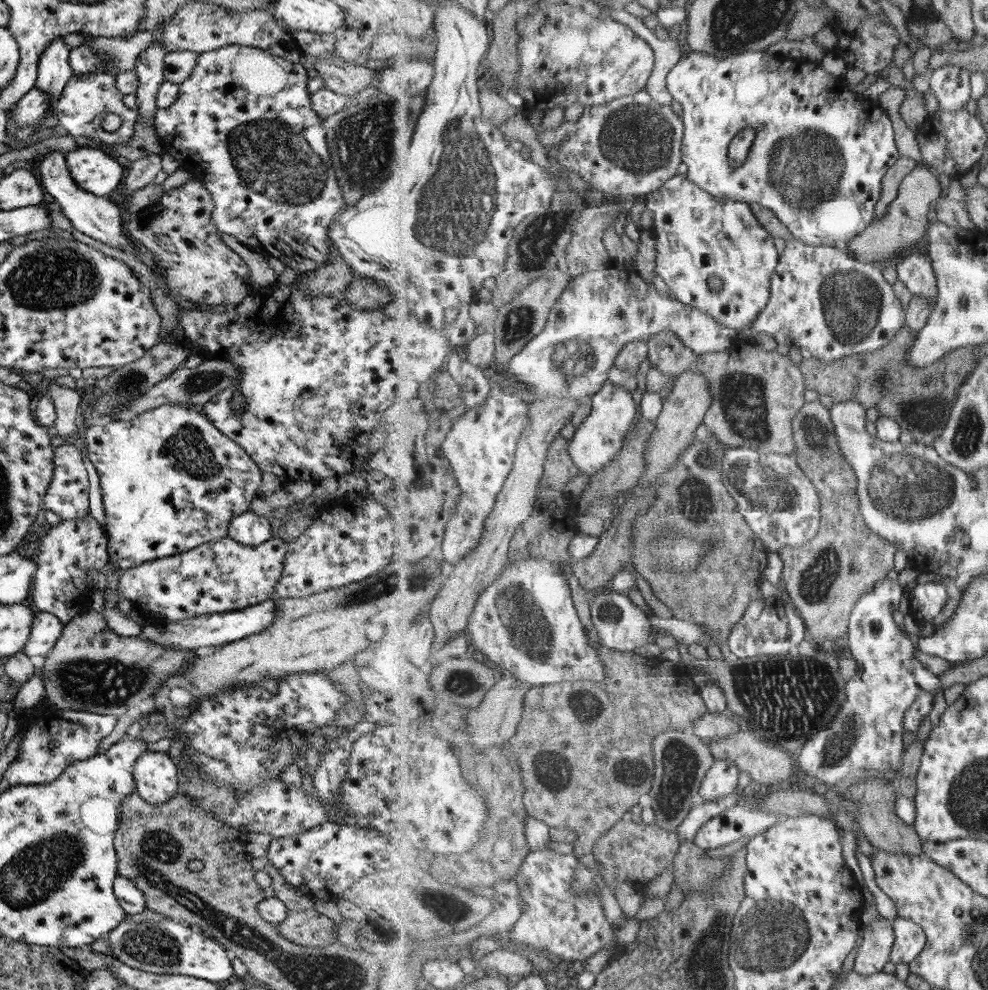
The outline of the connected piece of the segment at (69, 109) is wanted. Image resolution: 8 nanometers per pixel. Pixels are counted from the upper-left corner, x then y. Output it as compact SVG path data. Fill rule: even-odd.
M111 72L93 73L93 74L73 74L65 83L65 86L60 92L60 97L55 101L52 108L52 116L56 118L57 125L63 127L71 137L83 136L83 138L90 138L92 142L100 142L101 148L109 148L107 151L110 153L110 148L117 144L125 144L133 134L133 126L138 119L138 112L135 109L127 108L123 104L123 95L117 91L114 83L115 74ZM107 114L115 114L121 119L119 130L114 132L104 132L101 128L101 122Z

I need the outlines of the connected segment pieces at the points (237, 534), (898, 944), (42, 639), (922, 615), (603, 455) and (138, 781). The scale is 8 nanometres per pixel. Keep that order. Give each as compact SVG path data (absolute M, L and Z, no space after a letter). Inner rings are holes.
M249 510L233 515L226 530L231 540L246 547L260 545L271 537L267 517L258 516Z
M897 916L894 920L895 945L891 953L891 962L894 964L910 964L924 950L928 944L928 937L925 936L921 924L914 920Z
M33 613L29 634L22 652L28 657L44 656L48 653L61 634L63 623L51 613Z
M926 582L915 586L910 594L909 614L916 620L929 622L943 612L949 602L947 586L937 582Z
M607 382L601 391L593 396L592 411L589 418L575 429L570 439L569 454L579 468L579 475L595 476L603 468L608 467L621 454L621 447L627 439L635 422L635 402L633 396L623 388L612 386Z
M146 750L133 763L134 789L151 805L165 803L177 794L177 772L166 753Z

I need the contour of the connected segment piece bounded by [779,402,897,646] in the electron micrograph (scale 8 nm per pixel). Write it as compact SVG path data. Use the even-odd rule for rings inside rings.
M809 402L800 410L792 420L795 450L793 455L797 458L797 464L805 468L809 474L809 480L817 485L822 502L822 519L820 531L809 543L805 543L798 550L794 547L783 547L779 551L784 560L784 575L782 576L787 590L787 597L798 611L799 617L806 622L806 626L817 646L824 642L831 642L835 638L841 638L848 634L850 618L860 598L868 594L880 580L883 580L893 568L895 568L895 554L897 547L885 537L877 534L869 528L861 510L860 496L858 495L858 478L849 462L845 460L838 441L836 427L832 421L831 409L825 408L821 402ZM843 570L851 574L861 574L863 584L855 584L855 590L863 592L845 592L841 584L843 582Z

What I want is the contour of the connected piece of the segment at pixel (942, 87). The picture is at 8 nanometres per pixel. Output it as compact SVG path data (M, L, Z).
M962 64L939 67L931 73L929 84L936 92L942 110L965 109L965 104L972 98L972 73Z

